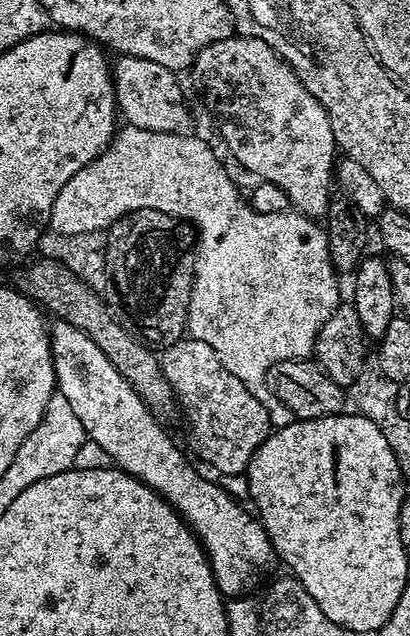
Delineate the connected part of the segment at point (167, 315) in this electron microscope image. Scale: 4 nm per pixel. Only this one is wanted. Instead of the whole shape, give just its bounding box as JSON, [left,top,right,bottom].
[105,210,196,350]

